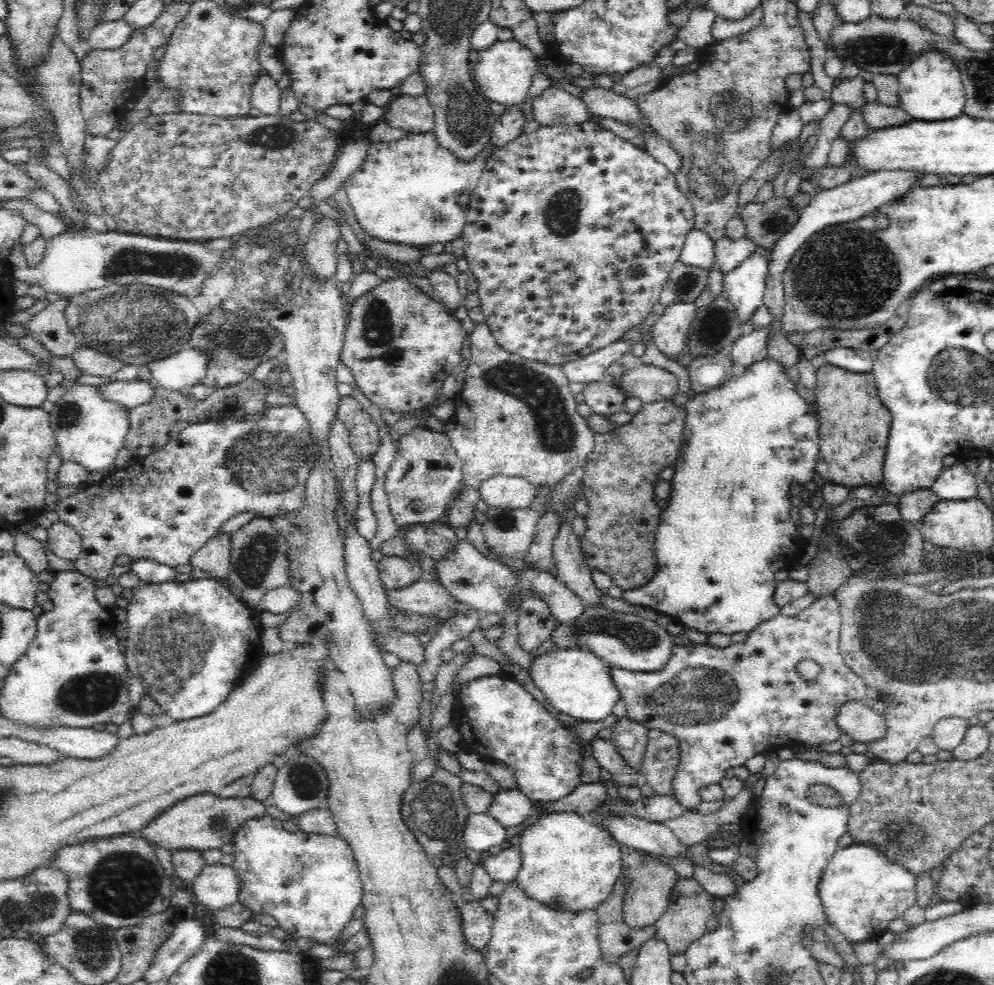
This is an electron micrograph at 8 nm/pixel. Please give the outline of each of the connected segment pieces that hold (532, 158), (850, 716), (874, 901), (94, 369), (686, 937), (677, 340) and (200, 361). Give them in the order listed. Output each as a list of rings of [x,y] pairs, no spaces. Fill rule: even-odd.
[[[596,121],[582,124],[556,124],[543,126],[531,133],[522,133],[508,144],[495,149],[487,160],[480,180],[471,194],[463,228],[464,257],[469,264],[468,273],[476,278],[482,314],[492,337],[502,351],[521,356],[528,362],[558,365],[581,360],[592,352],[620,341],[624,334],[640,325],[659,302],[670,271],[679,260],[686,236],[694,229],[694,209],[685,193],[678,189],[674,173],[665,164],[650,156],[644,148],[606,130]]]
[[[856,700],[838,708],[836,723],[840,731],[851,736],[853,742],[870,744],[886,736],[886,720],[872,709]]]
[[[852,844],[830,858],[817,893],[828,923],[854,944],[877,940],[889,930],[888,924],[892,920],[902,918],[908,908],[914,906],[916,879],[902,866],[888,863],[876,849]]]
[[[81,346],[72,354],[71,358],[74,360],[76,367],[88,376],[110,377],[124,365],[110,355]]]
[[[694,878],[678,879],[670,890],[670,900],[666,913],[655,923],[656,939],[662,939],[668,946],[670,954],[685,954],[690,943],[707,932],[706,924],[713,915],[715,896],[706,892],[706,889]]]
[[[692,302],[666,307],[662,316],[657,318],[652,328],[652,337],[656,348],[667,359],[676,361],[687,351],[687,337],[697,308]]]
[[[187,349],[147,365],[160,387],[178,391],[181,388],[191,390],[202,384],[202,379],[206,376],[206,364],[208,359],[205,354],[196,349]]]

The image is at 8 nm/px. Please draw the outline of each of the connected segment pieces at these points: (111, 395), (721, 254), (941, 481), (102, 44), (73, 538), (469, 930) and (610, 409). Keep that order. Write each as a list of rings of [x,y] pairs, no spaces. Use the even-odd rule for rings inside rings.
[[[139,379],[112,382],[102,385],[100,388],[102,397],[125,406],[127,409],[146,404],[154,396],[154,387],[151,382]]]
[[[747,236],[738,240],[728,239],[726,237],[714,241],[714,253],[716,253],[716,270],[720,270],[723,274],[734,270],[738,264],[742,264],[742,260],[746,260],[750,254],[754,254],[754,250],[759,250],[754,241]]]
[[[964,464],[943,468],[930,489],[940,500],[968,500],[977,496],[974,470]]]
[[[124,19],[112,22],[104,21],[82,36],[81,41],[83,44],[87,44],[89,50],[92,51],[114,50],[114,48],[120,48],[122,44],[126,44],[134,30],[135,28],[130,27],[130,24]]]
[[[57,521],[48,528],[46,544],[62,560],[76,560],[82,552],[81,536],[62,521]]]
[[[470,900],[459,909],[464,940],[470,947],[482,950],[491,937],[493,916],[486,912],[480,900]]]
[[[592,381],[582,390],[584,401],[590,406],[593,414],[608,417],[610,414],[622,411],[622,404],[626,402],[626,393],[616,386],[603,381]]]

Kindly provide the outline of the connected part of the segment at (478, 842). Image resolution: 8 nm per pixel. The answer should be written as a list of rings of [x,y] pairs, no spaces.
[[[471,813],[463,830],[466,848],[483,853],[492,847],[506,845],[505,828],[488,813]]]

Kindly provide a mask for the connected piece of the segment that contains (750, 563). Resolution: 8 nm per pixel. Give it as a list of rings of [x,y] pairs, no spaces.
[[[770,356],[765,360],[752,364],[741,376],[728,376],[722,385],[710,389],[705,393],[697,393],[692,399],[688,399],[685,404],[685,427],[683,444],[680,447],[677,461],[674,463],[674,476],[669,480],[671,493],[668,497],[668,506],[662,510],[659,516],[659,525],[655,528],[654,535],[654,556],[655,572],[654,578],[644,584],[641,588],[624,591],[622,600],[634,606],[650,608],[665,616],[665,619],[677,626],[691,628],[710,634],[750,634],[758,624],[772,620],[778,616],[780,606],[774,603],[774,592],[776,580],[774,574],[778,570],[789,570],[798,564],[798,558],[803,552],[805,543],[796,531],[796,525],[790,518],[790,486],[798,484],[806,491],[811,488],[812,477],[814,476],[818,456],[818,413],[815,405],[810,405],[796,392],[794,384],[785,373],[786,368],[780,363],[772,361]]]

